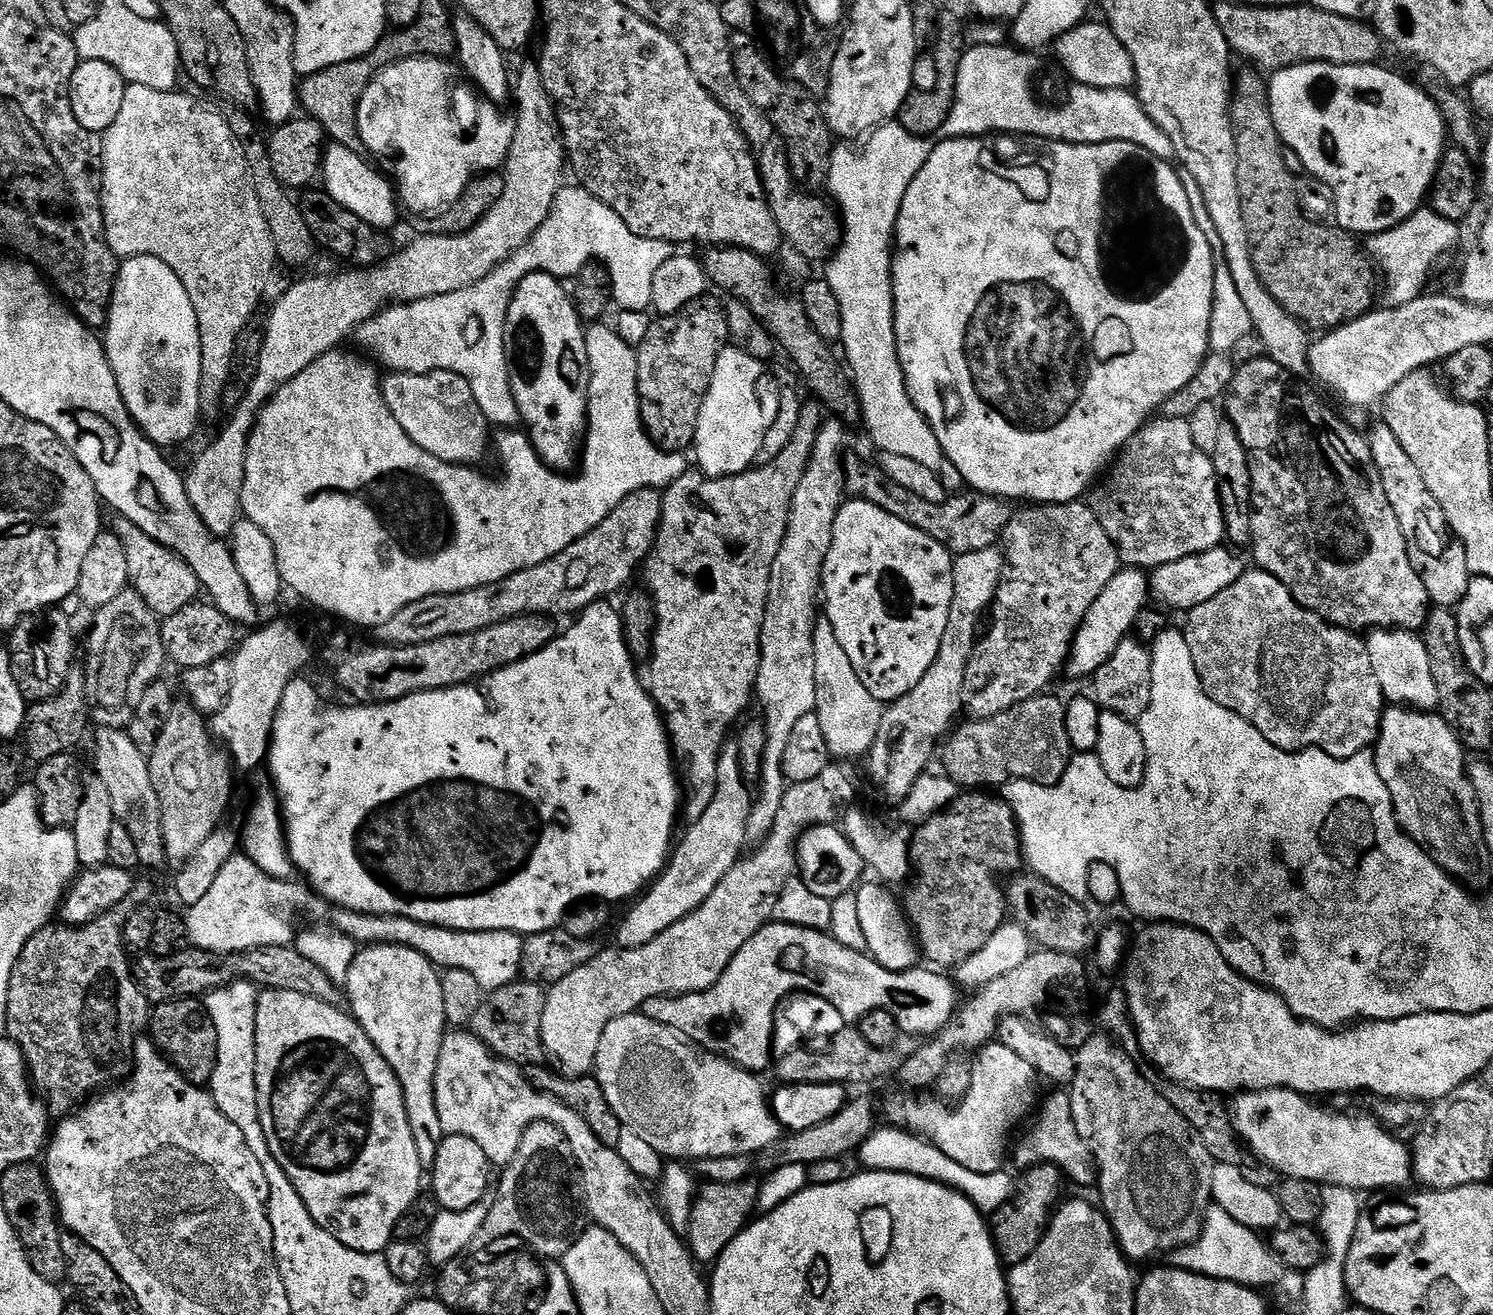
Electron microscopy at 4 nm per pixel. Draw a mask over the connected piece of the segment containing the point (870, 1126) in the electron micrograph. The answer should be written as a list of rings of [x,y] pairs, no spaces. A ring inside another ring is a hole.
[[[866,1096],[853,1097],[834,1118],[808,1130],[781,1135],[775,1144],[759,1153],[760,1168],[764,1174],[771,1174],[782,1166],[807,1166],[818,1161],[841,1159],[846,1153],[854,1149],[857,1151],[871,1137],[875,1128],[871,1100]]]

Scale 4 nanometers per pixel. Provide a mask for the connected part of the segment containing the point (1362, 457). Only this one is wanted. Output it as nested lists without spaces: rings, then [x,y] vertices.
[[[1267,358],[1248,360],[1237,367],[1234,378],[1226,393],[1226,420],[1239,432],[1242,446],[1246,446],[1246,454],[1250,462],[1250,478],[1252,479],[1252,542],[1250,551],[1256,559],[1255,567],[1268,572],[1278,582],[1282,582],[1291,590],[1292,596],[1304,608],[1309,608],[1329,624],[1349,629],[1357,634],[1367,633],[1378,628],[1403,628],[1406,632],[1419,633],[1428,622],[1430,601],[1426,586],[1422,586],[1422,578],[1414,570],[1410,562],[1410,554],[1406,546],[1406,538],[1402,534],[1402,526],[1398,526],[1398,514],[1394,514],[1394,506],[1390,506],[1390,498],[1386,498],[1386,486],[1382,486],[1382,478],[1378,474],[1378,466],[1372,457],[1367,439],[1359,436],[1340,416],[1335,416],[1306,385],[1300,384],[1297,377],[1287,372],[1278,362]]]

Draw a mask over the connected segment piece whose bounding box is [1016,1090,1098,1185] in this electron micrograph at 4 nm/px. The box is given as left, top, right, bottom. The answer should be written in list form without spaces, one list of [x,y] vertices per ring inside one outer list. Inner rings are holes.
[[[1056,1090],[1048,1101],[1039,1105],[1035,1113],[1032,1129],[1016,1144],[1017,1169],[1031,1168],[1033,1164],[1053,1164],[1076,1184],[1095,1185],[1098,1180],[1096,1165],[1092,1159],[1092,1151],[1078,1134],[1072,1121],[1072,1107],[1068,1102],[1068,1092]]]

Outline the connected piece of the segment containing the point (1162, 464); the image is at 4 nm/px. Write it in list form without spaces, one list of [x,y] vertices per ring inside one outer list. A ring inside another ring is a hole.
[[[1149,419],[1143,428],[1139,428],[1128,439],[1115,457],[1110,471],[1091,489],[1091,496],[1092,512],[1098,522],[1102,522],[1102,530],[1110,534],[1110,542],[1114,542],[1121,565],[1155,570],[1163,564],[1178,562],[1178,558],[1190,558],[1190,554],[1202,554],[1225,543],[1224,511],[1220,505],[1220,491],[1212,458],[1209,453],[1194,446],[1187,420]]]

